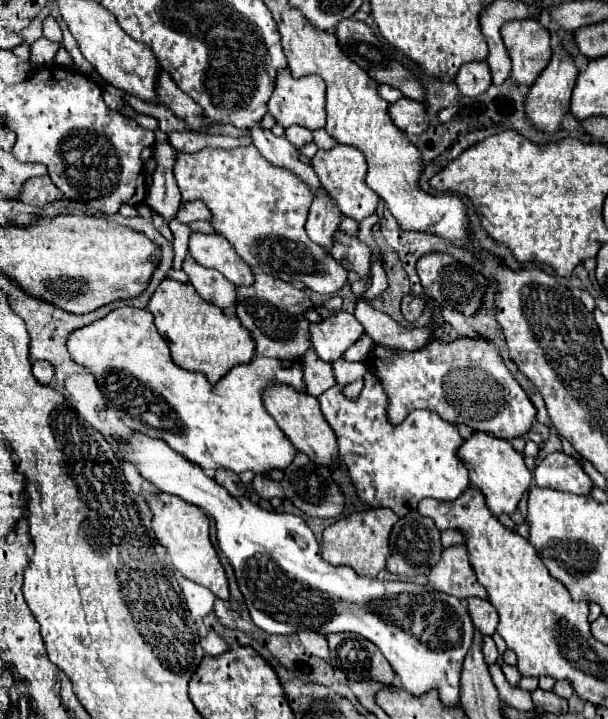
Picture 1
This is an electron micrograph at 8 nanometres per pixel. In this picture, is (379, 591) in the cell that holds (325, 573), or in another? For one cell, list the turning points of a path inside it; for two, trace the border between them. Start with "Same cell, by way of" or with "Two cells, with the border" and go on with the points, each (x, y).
Same cell, by way of (336, 588)

